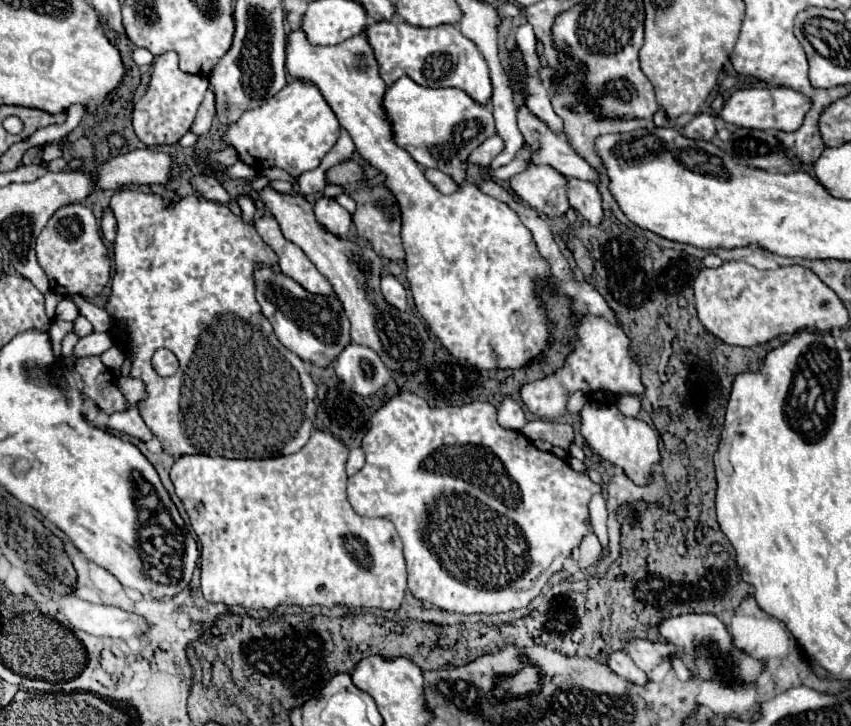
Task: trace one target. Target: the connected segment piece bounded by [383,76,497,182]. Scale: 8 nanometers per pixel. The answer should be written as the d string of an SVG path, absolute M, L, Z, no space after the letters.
M399 78L387 88L383 106L393 124L397 146L407 150L423 168L447 172L457 182L457 164L463 164L473 148L497 134L493 112L487 104L477 104L463 96L459 88L423 88L411 78Z

